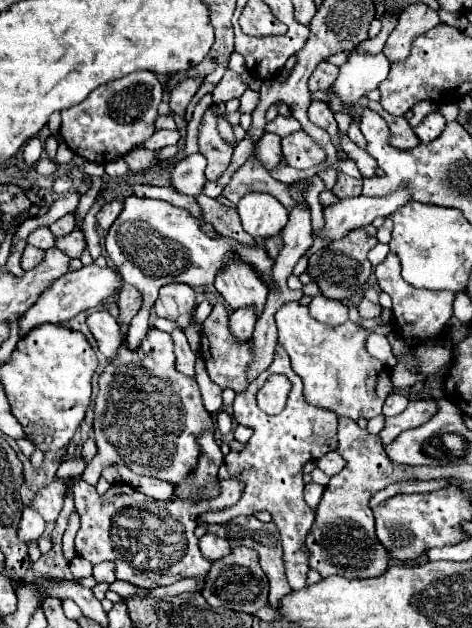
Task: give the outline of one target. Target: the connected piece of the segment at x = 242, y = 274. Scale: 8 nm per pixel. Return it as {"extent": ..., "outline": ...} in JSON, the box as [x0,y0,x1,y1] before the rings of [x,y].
{"extent":[214,259,268,317],"outline":[[[230,259],[226,269],[216,277],[214,287],[230,311],[240,307],[254,307],[256,317],[264,311],[268,289],[262,279],[238,259]]]}

